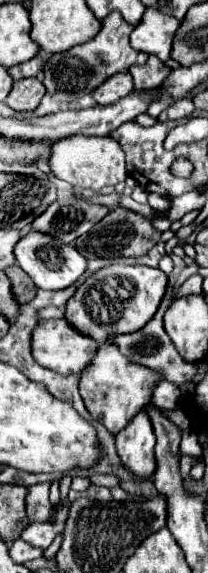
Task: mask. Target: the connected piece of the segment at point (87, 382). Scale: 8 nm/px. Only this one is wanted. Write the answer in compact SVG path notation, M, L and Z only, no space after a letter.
M103 343L95 359L91 361L91 367L87 367L87 371L81 375L79 391L91 417L105 425L109 433L117 435L149 403L153 389L159 381L161 377L157 371L127 363L127 359L123 359L123 355L115 351L115 347L107 347L107 343Z

